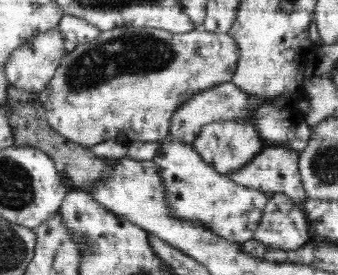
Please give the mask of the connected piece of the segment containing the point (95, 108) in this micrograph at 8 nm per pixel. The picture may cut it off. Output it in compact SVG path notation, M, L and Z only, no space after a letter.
M118 27L110 29L110 31L101 31L100 35L94 41L78 44L73 50L67 52L62 58L58 69L48 82L48 85L38 93L41 104L45 109L45 120L48 126L54 129L60 136L65 137L67 140L73 141L83 145L84 147L91 148L96 143L102 143L108 140L116 140L122 143L131 143L134 141L156 141L161 142L166 140L171 135L170 117L174 115L174 111L186 103L193 94L206 91L207 89L216 87L221 83L228 83L233 81L233 75L237 68L237 61L240 57L240 52L237 43L224 33L210 33L204 29L196 29L196 31L188 31L188 33L170 33L163 29L152 27Z

